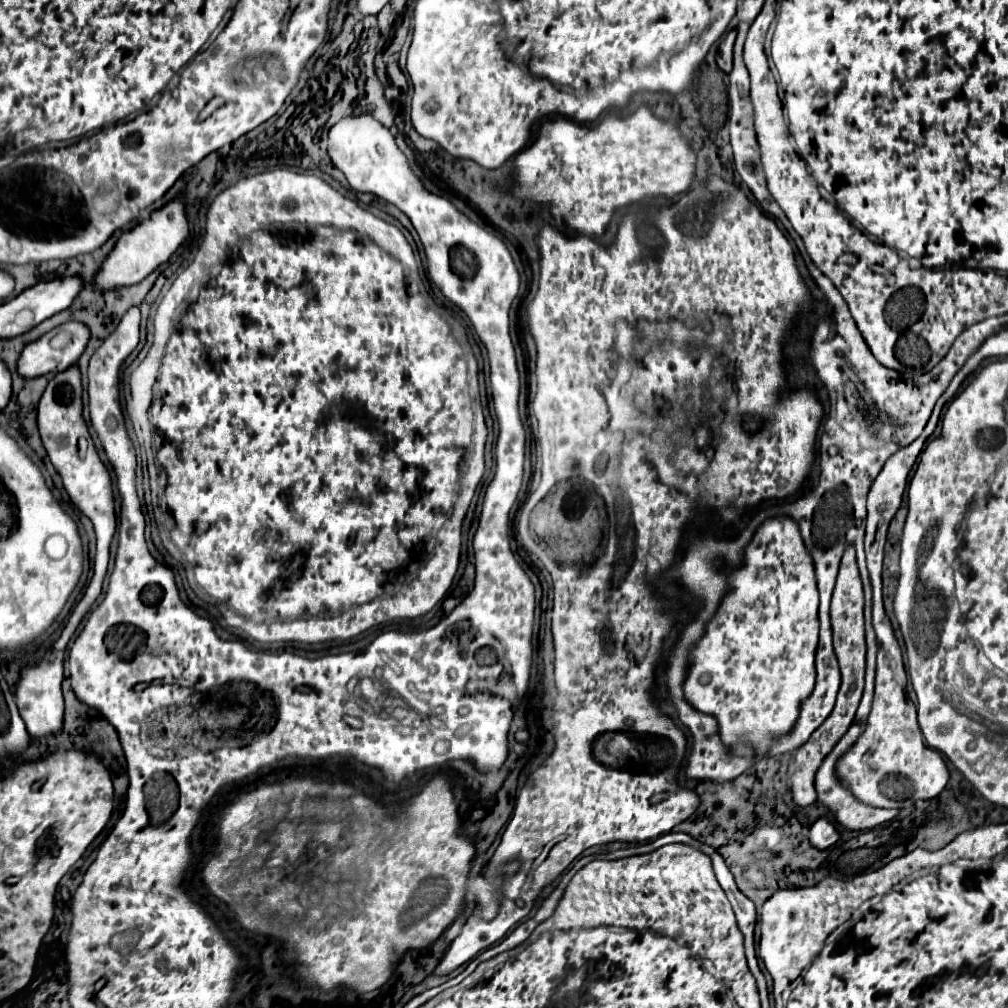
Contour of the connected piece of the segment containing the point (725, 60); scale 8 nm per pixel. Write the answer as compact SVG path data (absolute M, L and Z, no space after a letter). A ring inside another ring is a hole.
M730 30L720 46L718 46L718 66L728 74L732 70L732 46L734 46L734 38L736 38L736 30Z

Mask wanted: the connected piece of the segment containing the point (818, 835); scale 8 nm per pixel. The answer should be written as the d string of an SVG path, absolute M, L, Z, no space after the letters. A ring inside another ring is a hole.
M818 818L810 828L810 844L818 850L830 848L840 840L840 832L828 818Z

